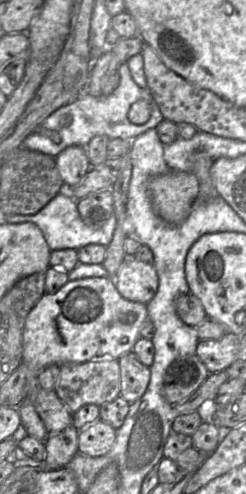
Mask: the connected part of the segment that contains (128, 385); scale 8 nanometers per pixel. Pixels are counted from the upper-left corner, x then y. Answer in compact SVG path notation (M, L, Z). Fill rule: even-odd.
M133 351L119 358L118 363L121 377L120 396L133 403L140 399L148 388L150 367L145 366Z

